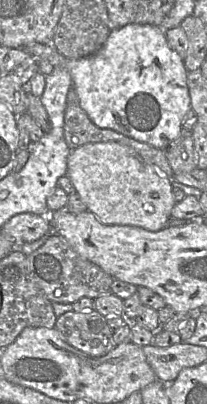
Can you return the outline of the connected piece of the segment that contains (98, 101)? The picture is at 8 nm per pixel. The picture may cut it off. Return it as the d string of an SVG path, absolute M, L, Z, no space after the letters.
M129 23L113 29L96 53L79 59L65 57L52 44L30 43L16 49L33 56L36 63L43 59L54 67L65 68L71 76L72 87L76 90L81 108L99 128L114 130L158 149L167 146L182 130L185 115L191 108L188 71L184 59L169 47L165 30L160 26Z

